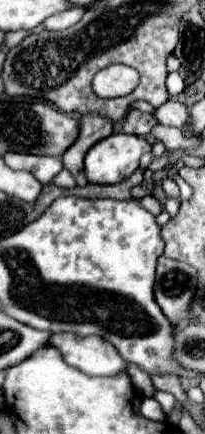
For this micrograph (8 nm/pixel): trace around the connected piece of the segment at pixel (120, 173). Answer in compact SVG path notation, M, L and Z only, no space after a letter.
M109 135L89 149L85 175L91 183L119 183L139 167L139 159L147 151L151 151L151 145L139 135Z

